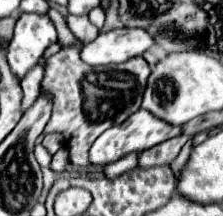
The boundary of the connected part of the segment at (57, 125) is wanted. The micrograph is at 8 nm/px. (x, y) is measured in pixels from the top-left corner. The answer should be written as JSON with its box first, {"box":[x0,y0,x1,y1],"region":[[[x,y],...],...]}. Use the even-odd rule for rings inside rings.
{"box":[42,48,150,166],"region":[[[66,48],[46,58],[42,90],[52,94],[54,108],[52,118],[44,128],[44,134],[62,134],[70,150],[70,162],[76,166],[88,166],[88,152],[92,142],[104,130],[108,130],[114,124],[122,124],[132,112],[140,108],[150,68],[142,56],[134,56],[124,64],[88,66],[80,60],[78,54],[80,48]]]}

